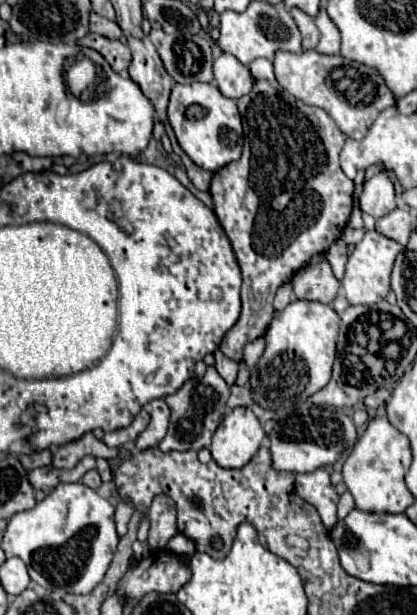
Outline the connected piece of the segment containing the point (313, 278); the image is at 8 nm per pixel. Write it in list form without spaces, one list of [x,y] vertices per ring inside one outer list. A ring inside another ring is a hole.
[[[328,260],[310,264],[292,280],[292,290],[298,300],[316,300],[322,304],[330,304],[336,298],[338,288],[340,282],[334,278]]]

